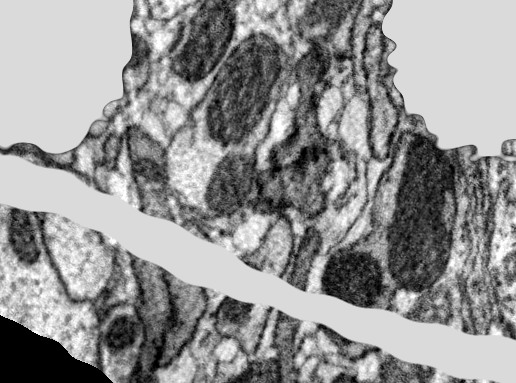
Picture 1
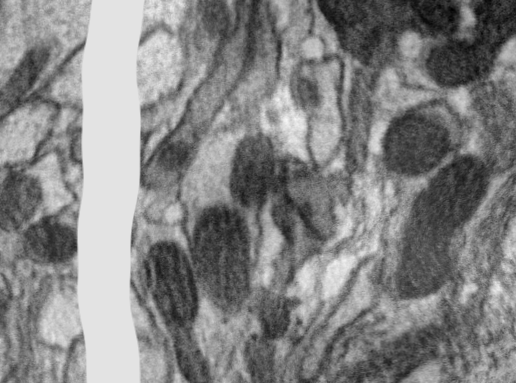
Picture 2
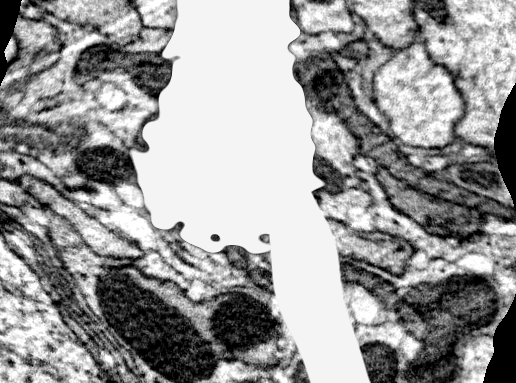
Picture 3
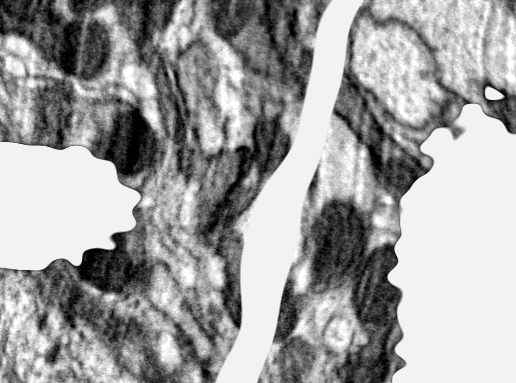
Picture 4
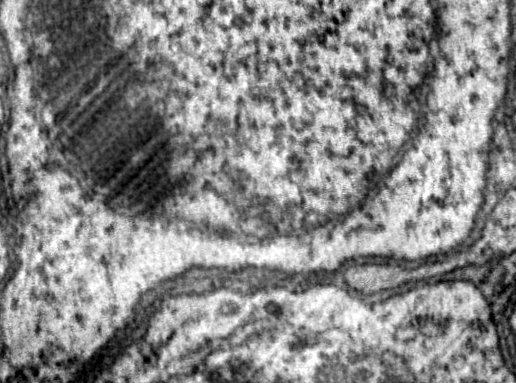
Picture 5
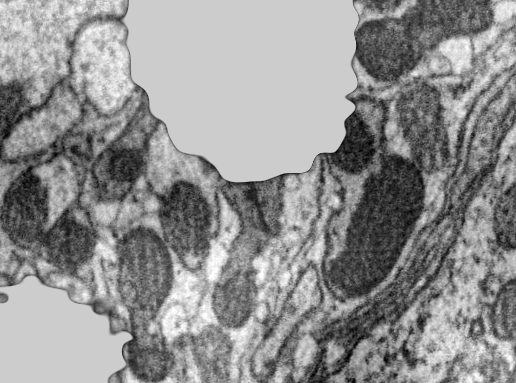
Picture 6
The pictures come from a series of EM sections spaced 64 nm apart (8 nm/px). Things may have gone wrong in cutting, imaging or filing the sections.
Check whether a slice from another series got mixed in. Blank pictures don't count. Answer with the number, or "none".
5

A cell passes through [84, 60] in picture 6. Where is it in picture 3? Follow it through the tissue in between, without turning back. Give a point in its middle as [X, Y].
[422, 113]

